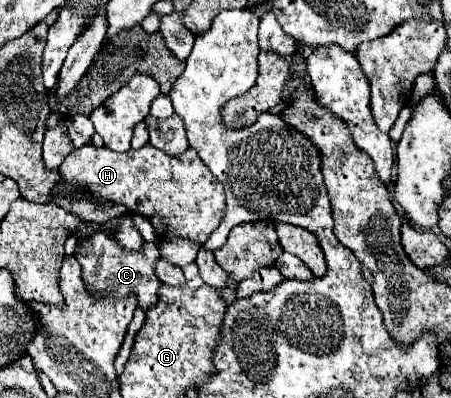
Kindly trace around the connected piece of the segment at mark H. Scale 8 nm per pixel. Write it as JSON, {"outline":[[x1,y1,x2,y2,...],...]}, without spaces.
{"outline":[[85,144,75,148,61,164,59,192,83,190,93,196,95,204,125,204,131,212,145,216,161,242,175,238,187,238,203,244,209,234,221,224,225,214,225,192,219,180,209,172,199,154,189,148,181,156,169,156,167,152,145,144,139,150,113,152,109,148,97,148]]}

